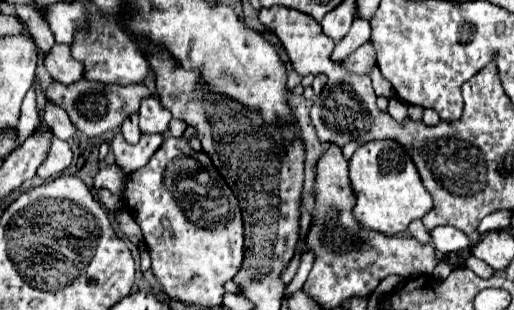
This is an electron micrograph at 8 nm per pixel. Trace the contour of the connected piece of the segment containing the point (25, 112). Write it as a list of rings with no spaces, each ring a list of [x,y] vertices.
[[[32,84],[24,102],[22,102],[22,114],[20,114],[20,122],[16,126],[16,136],[18,136],[18,142],[22,144],[34,130],[36,126],[40,124],[40,118],[38,118],[38,112],[36,112],[36,86]]]

